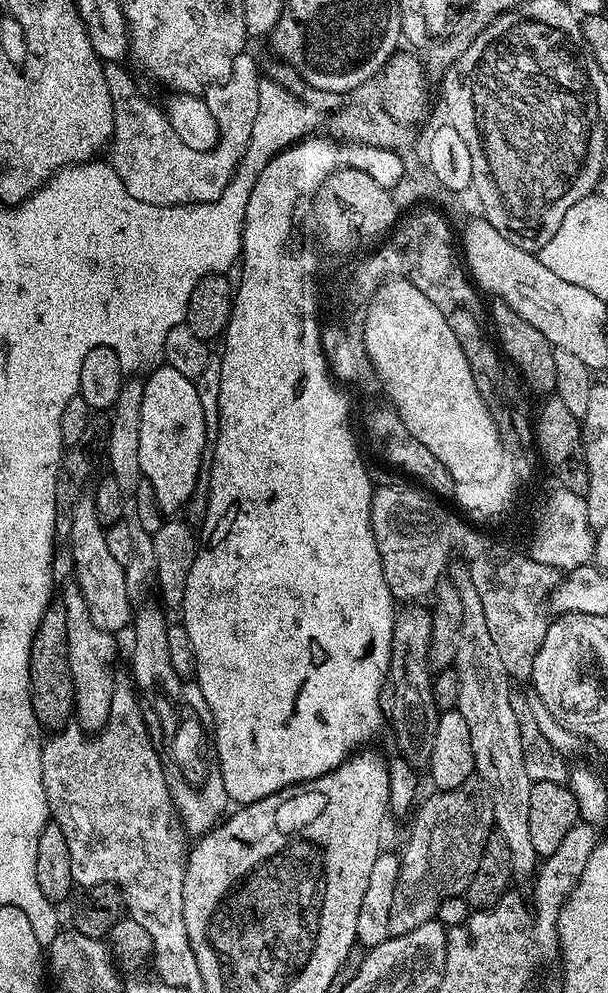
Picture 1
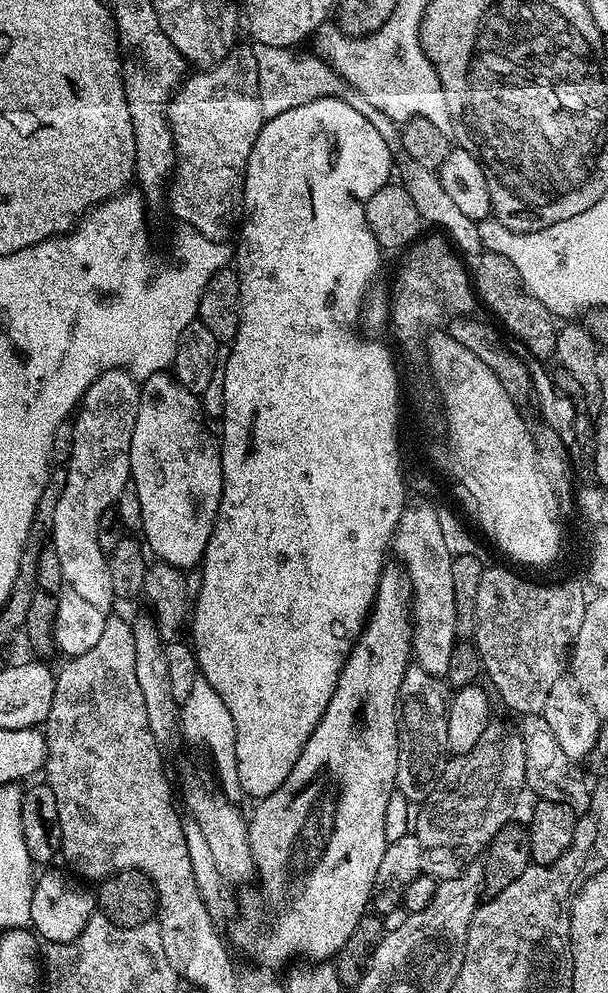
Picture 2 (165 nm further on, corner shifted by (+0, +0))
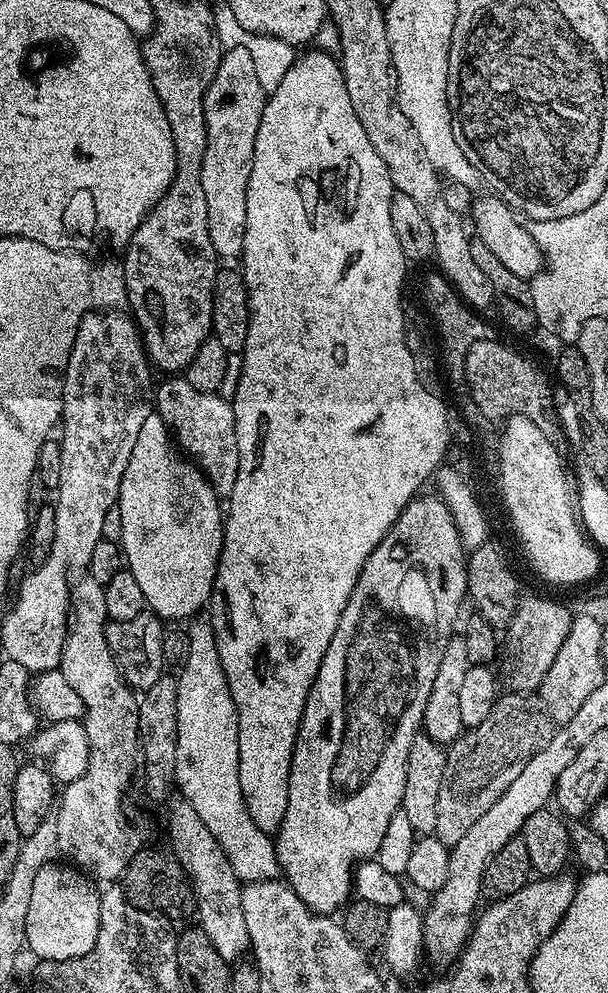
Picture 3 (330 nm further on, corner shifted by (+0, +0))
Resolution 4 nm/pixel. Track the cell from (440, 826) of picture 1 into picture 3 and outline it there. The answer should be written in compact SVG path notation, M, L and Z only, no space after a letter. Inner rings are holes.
M508 692L494 702L490 715L478 726L467 729L460 739L447 749L446 774L442 790L438 790L438 826L435 835L443 844L456 844L466 830L506 794L506 786L522 774L526 762L546 742L554 731L552 715L544 708L539 695Z

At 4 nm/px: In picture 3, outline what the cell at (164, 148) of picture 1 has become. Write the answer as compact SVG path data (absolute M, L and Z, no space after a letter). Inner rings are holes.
M243 46L229 47L220 57L220 65L214 74L214 82L210 82L210 86L206 90L204 113L206 114L206 134L208 135L208 141L206 142L206 154L202 158L202 186L206 190L210 242L214 242L214 250L217 257L224 259L225 256L228 262L232 262L235 256L237 259L244 255L244 243L246 242L246 186L250 186L250 170L254 166L254 138L258 138L258 122L262 122L262 110L264 109L265 99L266 93L262 82L258 82L258 73L254 71L254 61L250 59L250 50L246 50Z

